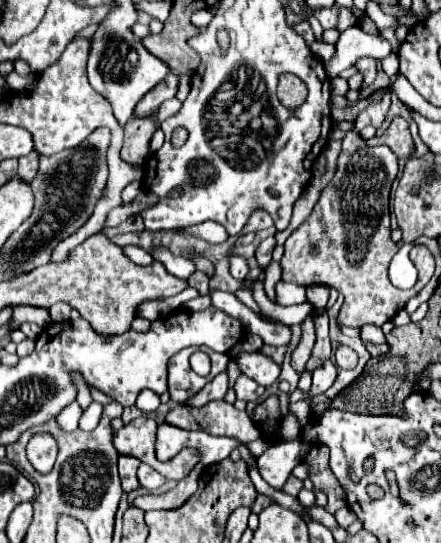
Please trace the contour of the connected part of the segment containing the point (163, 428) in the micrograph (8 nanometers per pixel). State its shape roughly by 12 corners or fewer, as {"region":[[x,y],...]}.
{"region":[[157,425],[155,453],[169,461],[191,445],[227,445],[227,457],[237,441],[179,429]]}

